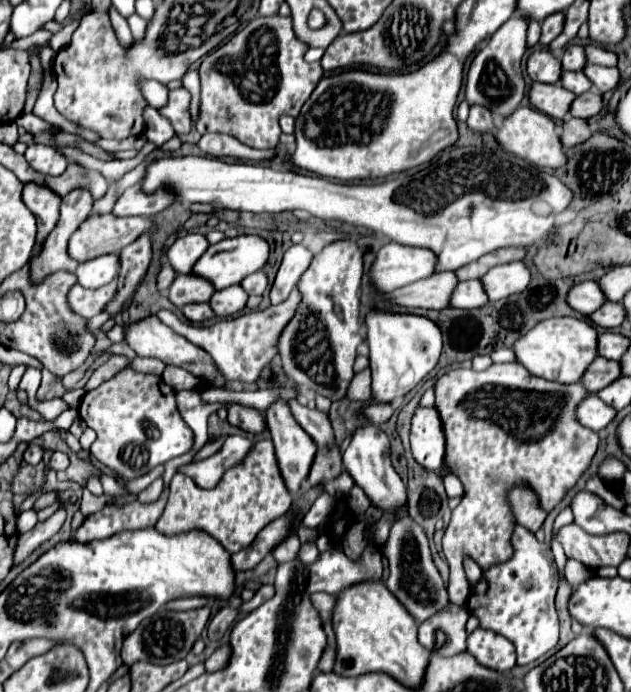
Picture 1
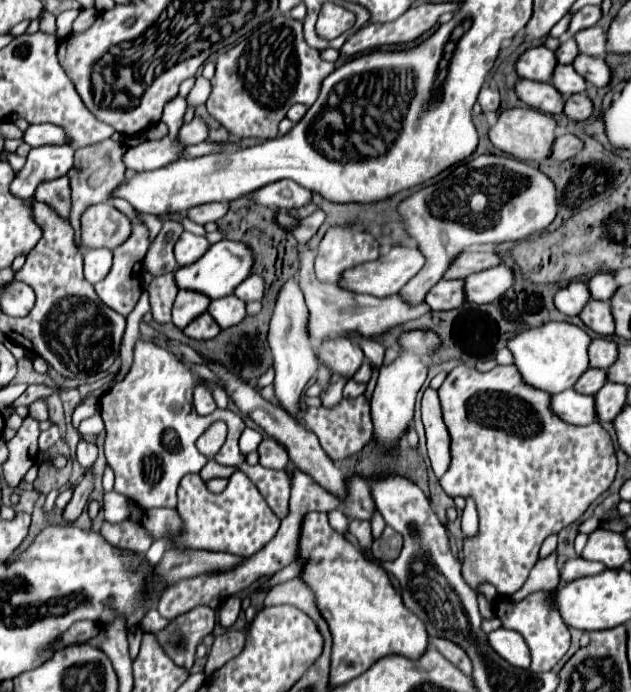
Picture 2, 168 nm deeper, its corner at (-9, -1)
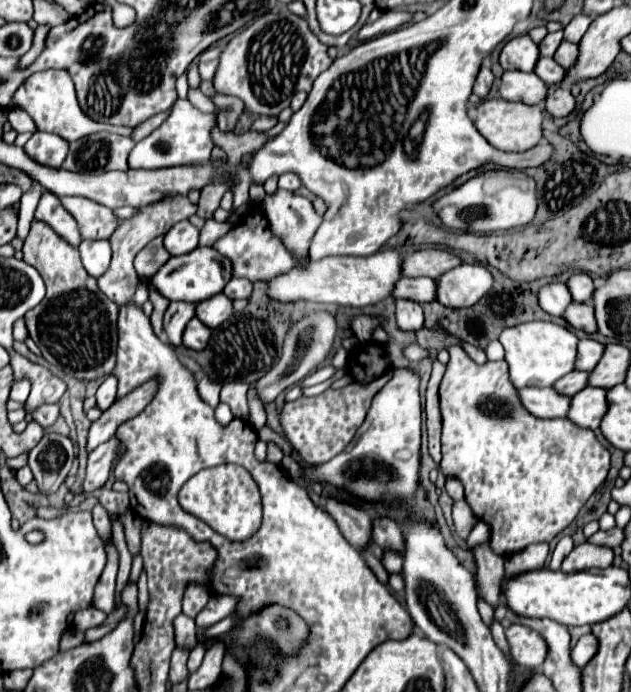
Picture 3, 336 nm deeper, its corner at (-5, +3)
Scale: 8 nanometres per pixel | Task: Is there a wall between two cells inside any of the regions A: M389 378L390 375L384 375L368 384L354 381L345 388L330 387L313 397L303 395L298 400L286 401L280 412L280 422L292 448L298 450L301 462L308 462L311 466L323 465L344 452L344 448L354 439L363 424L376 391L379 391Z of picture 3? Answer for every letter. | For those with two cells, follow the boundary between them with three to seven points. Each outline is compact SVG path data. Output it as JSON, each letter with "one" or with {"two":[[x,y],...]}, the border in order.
{"A":"one"}

